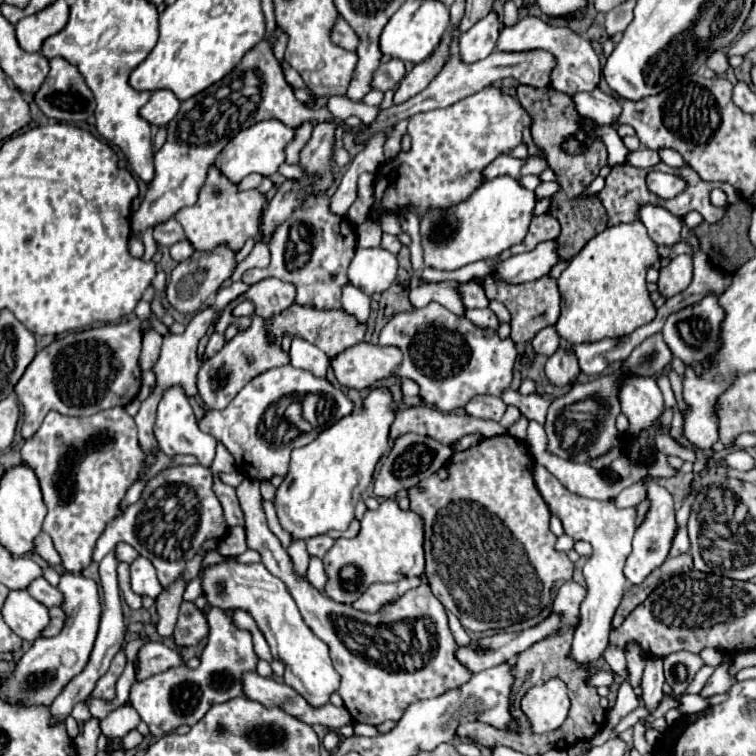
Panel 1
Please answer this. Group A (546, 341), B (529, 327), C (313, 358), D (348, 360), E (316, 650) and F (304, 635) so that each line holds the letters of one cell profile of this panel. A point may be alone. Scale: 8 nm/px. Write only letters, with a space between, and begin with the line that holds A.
A
B
C
D
E F

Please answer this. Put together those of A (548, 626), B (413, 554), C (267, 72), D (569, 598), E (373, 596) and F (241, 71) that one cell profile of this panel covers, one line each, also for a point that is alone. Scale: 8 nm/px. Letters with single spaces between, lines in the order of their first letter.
A
B
C F
D
E

